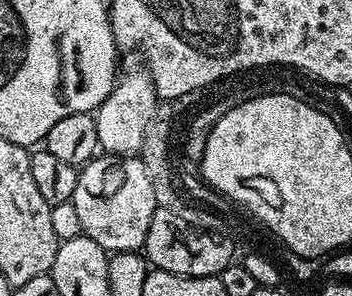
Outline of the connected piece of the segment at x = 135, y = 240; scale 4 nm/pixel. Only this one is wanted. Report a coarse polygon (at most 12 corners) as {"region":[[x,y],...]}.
{"region":[[96,154],[70,202],[108,253],[140,250],[157,208],[135,155]]}

